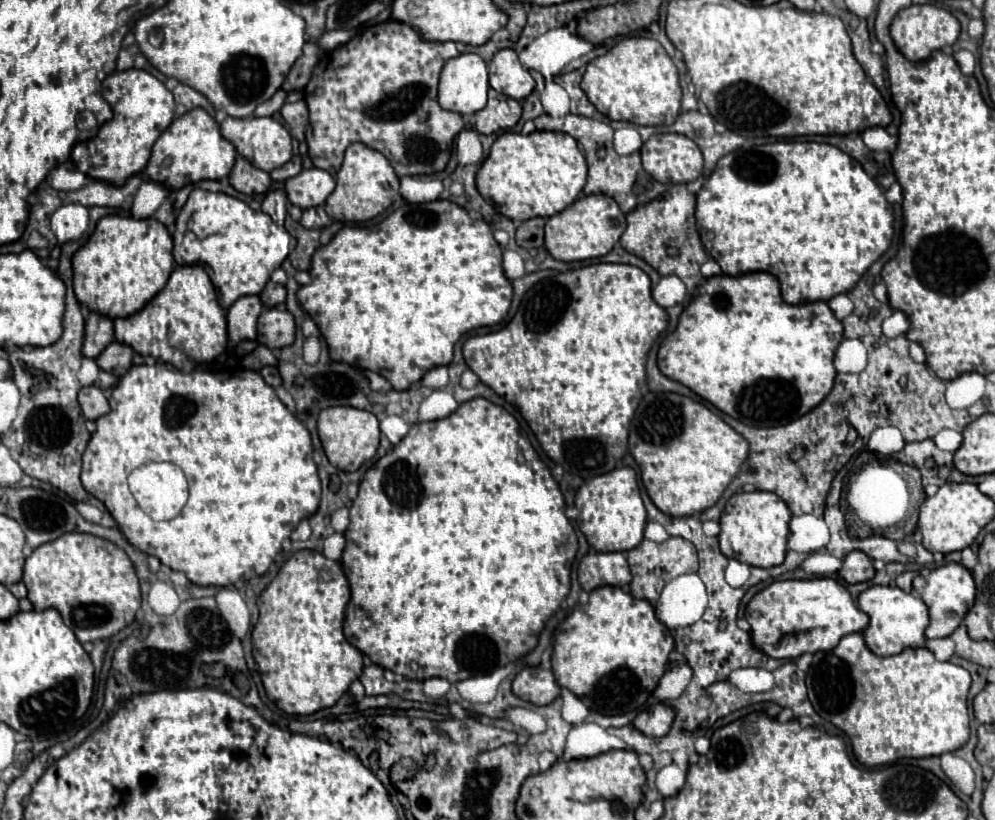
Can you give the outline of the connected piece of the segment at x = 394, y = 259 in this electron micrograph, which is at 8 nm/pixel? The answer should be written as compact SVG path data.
M435 200L435 202L427 202L427 204L405 204L405 206L397 208L395 212L391 212L381 224L377 224L373 228L351 228L351 226L347 226L347 228L339 230L329 244L317 248L317 252L313 254L313 264L309 268L309 274L311 274L313 282L307 284L307 286L301 286L299 292L297 292L297 298L299 298L299 304L303 306L303 310L319 326L323 338L327 340L329 356L333 360L373 370L373 372L381 374L383 378L387 378L395 390L407 390L413 384L421 382L421 378L427 370L431 370L435 366L447 366L453 360L455 342L465 332L469 332L473 328L481 328L481 326L499 324L507 316L509 306L511 306L511 298L513 298L513 286L505 278L501 260L503 260L503 250L495 242L491 226L485 220L471 218L467 210L463 210L461 206L457 206L449 200Z

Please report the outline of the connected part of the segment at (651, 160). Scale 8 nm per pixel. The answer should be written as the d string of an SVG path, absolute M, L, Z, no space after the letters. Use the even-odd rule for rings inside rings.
M653 134L641 148L643 168L663 184L687 184L701 176L699 146L683 134Z

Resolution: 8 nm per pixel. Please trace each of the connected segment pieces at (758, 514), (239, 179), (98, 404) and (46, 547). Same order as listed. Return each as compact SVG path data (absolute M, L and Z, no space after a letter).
M755 490L751 494L747 492L733 494L727 500L725 510L721 514L721 532L719 532L721 552L727 558L737 558L739 562L745 562L749 566L759 566L759 568L779 566L787 554L789 520L791 520L791 510L773 492Z
M237 156L235 166L229 174L229 182L235 190L243 192L243 194L263 194L271 188L271 176L265 170L255 168L251 162L247 162L245 158Z
M85 386L79 390L79 406L87 420L97 420L109 410L109 402L97 386Z
M63 534L55 542L47 542L33 550L33 554L25 560L23 582L29 590L27 598L31 600L35 610L55 608L63 622L75 632L79 642L95 642L105 640L127 624L135 620L135 614L141 606L141 592L139 592L139 578L135 574L135 566L129 556L117 548L113 542L97 538L93 534Z

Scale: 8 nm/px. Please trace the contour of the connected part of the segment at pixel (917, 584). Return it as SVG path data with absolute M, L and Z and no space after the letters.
M949 562L949 564L941 566L941 568L935 568L931 572L919 574L913 580L913 588L919 592L923 602L929 606L931 624L929 624L929 628L925 632L929 640L931 638L945 638L945 636L953 634L953 630L965 618L967 610L975 604L975 580L971 576L971 570L967 570L959 562Z

